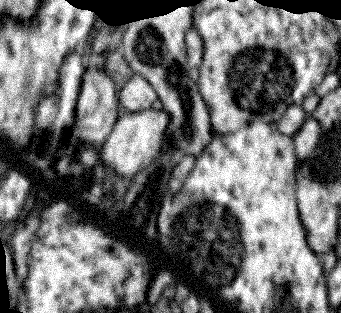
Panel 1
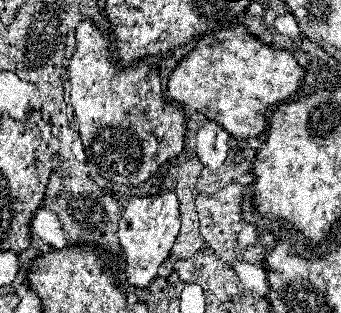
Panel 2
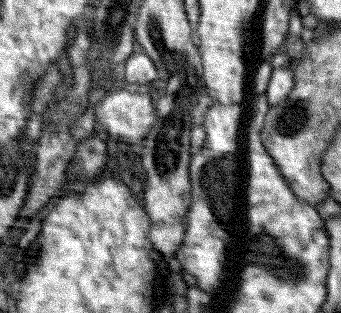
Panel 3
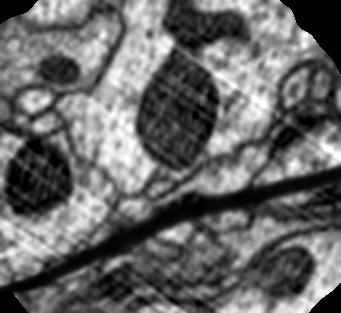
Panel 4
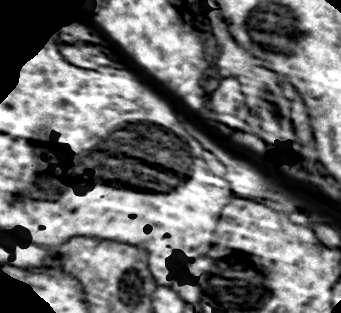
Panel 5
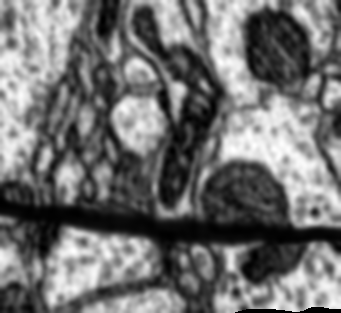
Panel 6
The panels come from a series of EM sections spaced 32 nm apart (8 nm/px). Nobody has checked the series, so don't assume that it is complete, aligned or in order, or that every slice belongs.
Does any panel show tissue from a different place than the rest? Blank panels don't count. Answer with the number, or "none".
2

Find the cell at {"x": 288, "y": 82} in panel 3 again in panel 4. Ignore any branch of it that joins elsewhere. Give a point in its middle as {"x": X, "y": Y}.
{"x": 32, "y": 101}

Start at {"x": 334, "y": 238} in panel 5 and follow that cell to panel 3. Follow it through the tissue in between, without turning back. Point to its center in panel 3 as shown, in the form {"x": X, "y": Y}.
{"x": 193, "y": 7}

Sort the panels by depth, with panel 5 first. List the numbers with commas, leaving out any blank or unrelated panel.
5, 4, 3, 6, 1

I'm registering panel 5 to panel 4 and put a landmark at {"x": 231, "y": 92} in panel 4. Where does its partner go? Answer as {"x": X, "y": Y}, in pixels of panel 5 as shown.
{"x": 111, "y": 111}

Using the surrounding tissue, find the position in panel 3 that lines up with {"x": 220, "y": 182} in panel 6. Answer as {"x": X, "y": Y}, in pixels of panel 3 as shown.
{"x": 215, "y": 171}

